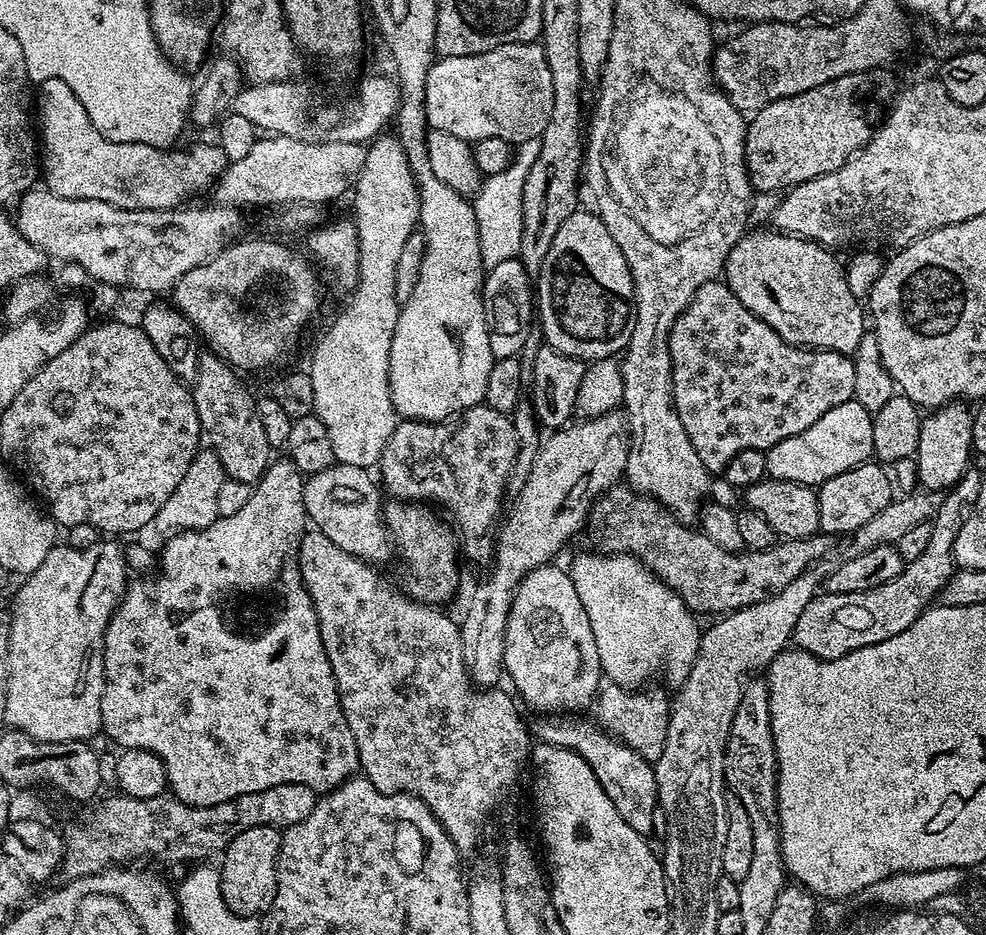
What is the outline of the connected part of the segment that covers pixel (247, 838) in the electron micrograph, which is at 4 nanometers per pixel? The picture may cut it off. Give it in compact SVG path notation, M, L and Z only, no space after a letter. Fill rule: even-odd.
M279 828L242 830L242 834L238 834L238 838L231 840L228 847L224 849L222 853L224 861L218 864L220 889L226 906L235 916L259 917L261 914L267 913L268 907L274 902L274 894L276 893L276 859L280 853L281 835L282 832Z

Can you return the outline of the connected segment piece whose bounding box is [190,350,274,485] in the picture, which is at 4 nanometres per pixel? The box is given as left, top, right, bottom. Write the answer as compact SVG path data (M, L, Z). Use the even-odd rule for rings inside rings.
M211 350L200 353L196 379L191 381L190 391L194 398L194 410L198 410L200 431L210 443L211 451L218 454L227 479L255 485L274 456L270 442L262 430L256 409L257 397L240 381L241 373L227 360Z

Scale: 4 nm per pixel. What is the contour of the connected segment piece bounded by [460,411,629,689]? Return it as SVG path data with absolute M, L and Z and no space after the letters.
M619 411L607 412L601 416L590 416L579 421L581 424L573 423L571 426L565 426L552 431L549 431L547 435L540 441L540 449L536 452L534 462L530 466L530 474L526 478L526 482L515 493L516 501L511 504L507 509L506 515L503 517L502 523L498 528L498 535L494 540L494 555L492 563L490 565L490 571L492 576L488 576L480 585L476 588L476 593L472 596L472 601L468 604L468 609L464 612L464 620L460 624L460 641L462 642L462 650L464 651L464 665L468 671L468 677L471 678L472 683L479 686L481 689L495 688L501 682L502 677L505 675L504 671L504 643L506 642L506 622L510 618L510 610L512 609L512 603L514 602L514 594L516 593L516 587L522 582L522 578L526 578L526 574L530 574L530 570L538 570L538 566L543 564L551 564L557 559L556 555L563 550L568 544L568 539L579 530L580 527L585 527L586 521L589 519L592 511L592 505L596 503L599 496L603 494L608 488L612 488L616 484L621 483L624 471L626 470L626 458L628 457L628 425L625 417L621 415Z

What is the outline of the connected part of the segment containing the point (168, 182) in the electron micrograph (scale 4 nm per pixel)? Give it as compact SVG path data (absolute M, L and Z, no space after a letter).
M46 78L39 81L38 88L40 93L34 96L34 112L38 117L38 144L42 149L42 180L45 180L47 191L58 194L62 198L70 198L71 200L97 200L98 202L110 202L110 206L118 206L126 210L175 210L188 200L191 196L196 196L199 192L204 192L213 187L219 180L225 168L228 167L230 161L224 157L224 152L215 143L212 144L192 144L185 152L172 152L176 150L165 150L163 148L155 148L149 144L135 144L134 142L110 142L110 138L102 138L102 134L98 134L98 130L94 126L94 122L90 122L90 118L86 114L86 106L82 106L82 102L78 102L78 98L74 94L74 90L70 90L70 86L66 86L66 82L62 82L62 78Z

